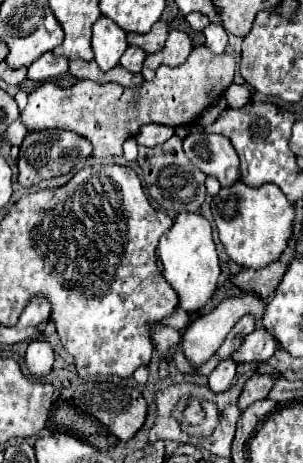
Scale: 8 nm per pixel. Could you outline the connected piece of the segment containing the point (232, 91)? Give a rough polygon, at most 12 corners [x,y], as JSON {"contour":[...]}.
{"contour":[[232,83],[225,91],[227,107],[248,103],[251,91]]}

